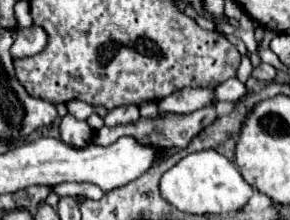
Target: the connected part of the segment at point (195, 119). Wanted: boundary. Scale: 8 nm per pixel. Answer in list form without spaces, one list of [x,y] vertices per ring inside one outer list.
[[[208,105],[208,107],[202,107],[202,109],[198,109],[198,111],[194,111],[194,113],[188,113],[188,115],[184,115],[184,117],[176,117],[176,115],[158,115],[156,119],[140,119],[138,123],[134,123],[134,125],[118,125],[118,127],[102,127],[102,129],[98,129],[96,133],[94,133],[94,139],[92,139],[92,143],[96,143],[96,145],[112,145],[112,141],[116,141],[118,137],[122,137],[122,135],[132,135],[132,137],[136,137],[138,141],[148,141],[150,145],[154,145],[154,147],[158,147],[160,151],[164,151],[166,155],[172,155],[172,153],[176,153],[178,149],[184,149],[190,141],[192,141],[192,137],[196,137],[202,129],[206,129],[208,125],[212,125],[214,123],[214,119],[216,119],[216,111],[214,111],[214,107],[212,105]]]

